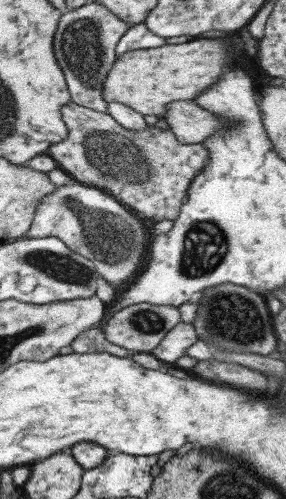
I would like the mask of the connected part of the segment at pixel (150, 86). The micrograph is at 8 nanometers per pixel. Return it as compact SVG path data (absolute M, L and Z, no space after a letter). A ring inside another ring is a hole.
M190 40L179 44L163 44L159 48L128 50L115 56L102 84L102 99L118 102L141 116L160 118L165 104L177 100L193 100L219 78L221 70L233 64L231 45L223 40Z

